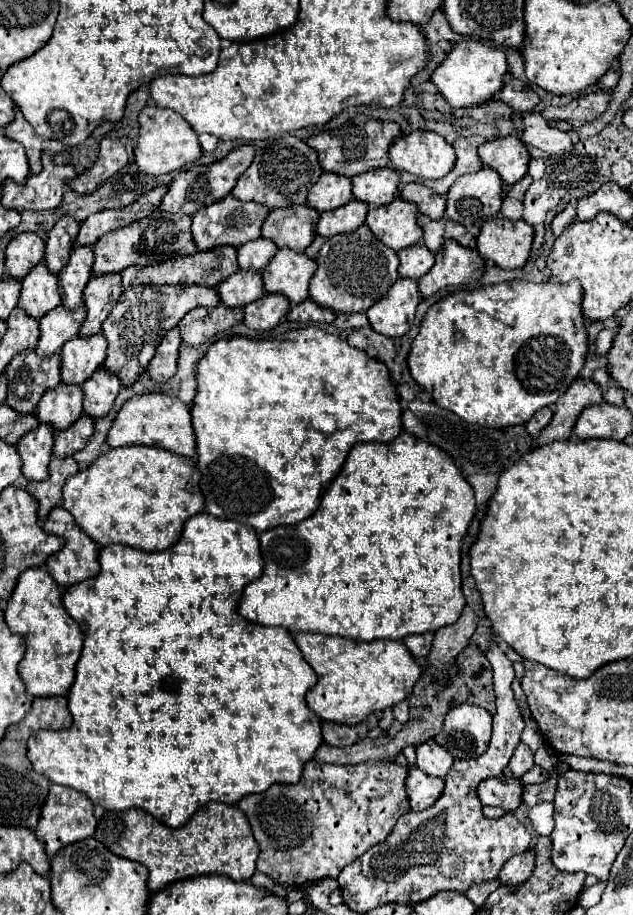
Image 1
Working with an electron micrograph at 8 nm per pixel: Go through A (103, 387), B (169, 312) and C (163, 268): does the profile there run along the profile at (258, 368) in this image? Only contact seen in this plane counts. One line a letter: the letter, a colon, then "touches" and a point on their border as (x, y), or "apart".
A: apart
B: apart
C: apart

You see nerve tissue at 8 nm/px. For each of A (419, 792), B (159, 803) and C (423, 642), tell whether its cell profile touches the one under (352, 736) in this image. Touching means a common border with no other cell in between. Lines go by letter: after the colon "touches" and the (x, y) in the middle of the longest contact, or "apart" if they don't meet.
A: apart
B: touches (321, 732)
C: apart

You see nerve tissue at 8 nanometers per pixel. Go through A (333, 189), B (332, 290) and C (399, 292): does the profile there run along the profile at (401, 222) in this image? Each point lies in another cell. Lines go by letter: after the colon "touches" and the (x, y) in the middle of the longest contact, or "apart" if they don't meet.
A: apart
B: touches (379, 239)
C: apart

